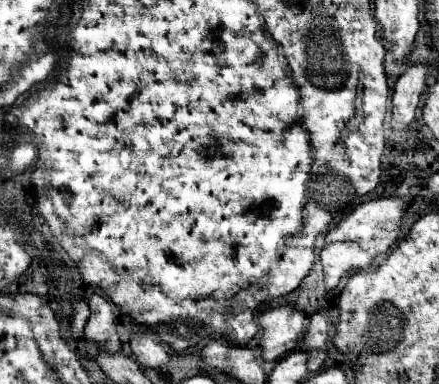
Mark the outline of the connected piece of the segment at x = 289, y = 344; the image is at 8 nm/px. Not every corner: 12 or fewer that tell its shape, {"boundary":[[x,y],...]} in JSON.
{"boundary":[[291,304],[263,310],[263,360],[295,350],[307,316]]}

